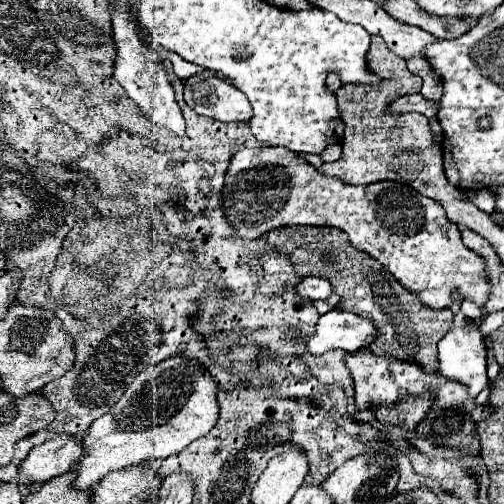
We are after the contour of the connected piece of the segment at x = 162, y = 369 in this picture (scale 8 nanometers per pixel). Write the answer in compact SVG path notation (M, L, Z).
M180 355L144 369L124 391L120 401L80 439L84 453L72 465L76 479L72 487L88 491L112 471L128 469L150 459L166 459L180 453L192 441L204 437L218 419L216 385L210 373L198 361L186 361Z

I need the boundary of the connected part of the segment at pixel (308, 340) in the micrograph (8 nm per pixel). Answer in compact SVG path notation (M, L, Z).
M336 309L320 315L312 335L304 335L298 327L286 327L284 333L286 341L304 339L304 345L312 355L324 355L332 349L344 349L352 353L362 347L368 347L374 335L376 329L368 319Z

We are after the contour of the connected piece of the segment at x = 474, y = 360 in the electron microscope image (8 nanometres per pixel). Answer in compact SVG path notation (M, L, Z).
M462 313L454 315L454 327L446 333L442 341L438 341L438 363L440 363L440 375L446 377L448 381L458 381L468 387L468 395L476 397L486 385L488 385L488 375L486 375L486 347L484 347L484 337L476 329L476 325L468 323L470 319L464 317Z

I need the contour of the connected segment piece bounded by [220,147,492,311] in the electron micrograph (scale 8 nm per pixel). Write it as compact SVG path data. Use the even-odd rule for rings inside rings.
M256 147L256 149L240 149L228 161L228 171L224 179L222 191L222 209L228 223L236 229L236 235L242 239L258 239L264 233L286 227L286 225L320 225L320 227L336 227L344 231L350 243L358 249L380 261L396 281L420 297L420 303L428 309L446 309L454 303L452 295L460 295L462 301L474 301L480 309L490 295L490 281L486 277L486 263L484 257L470 251L462 239L460 229L452 223L440 203L426 199L424 195L416 193L412 187L404 187L392 181L380 181L372 185L344 185L336 177L320 175L312 165L308 165L298 153L284 151L282 147Z

